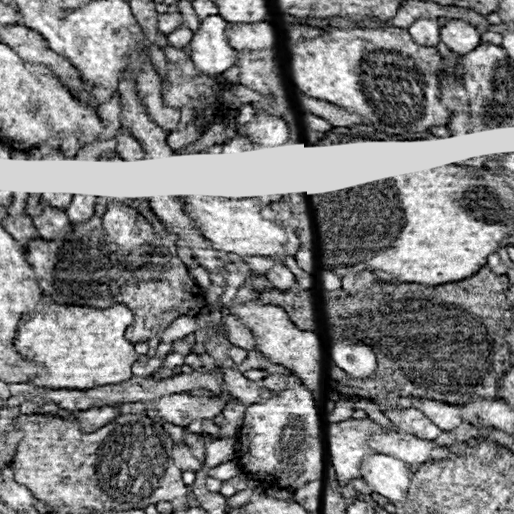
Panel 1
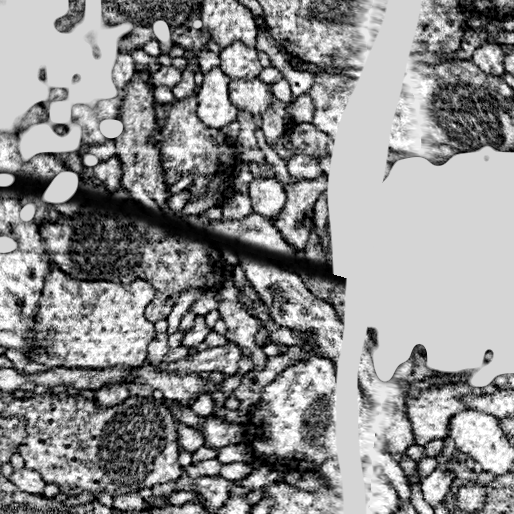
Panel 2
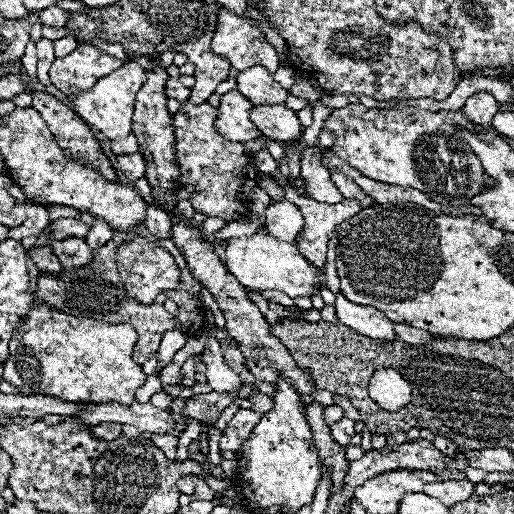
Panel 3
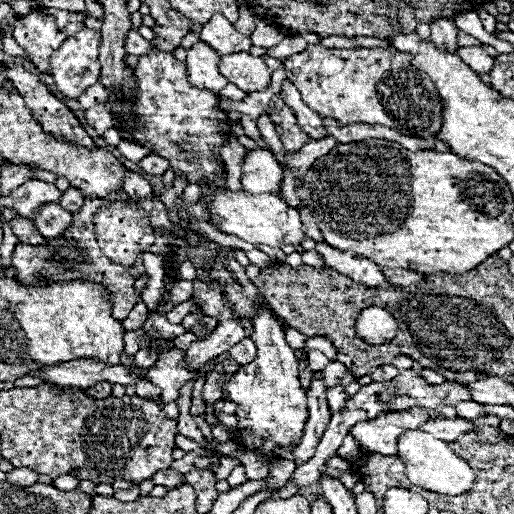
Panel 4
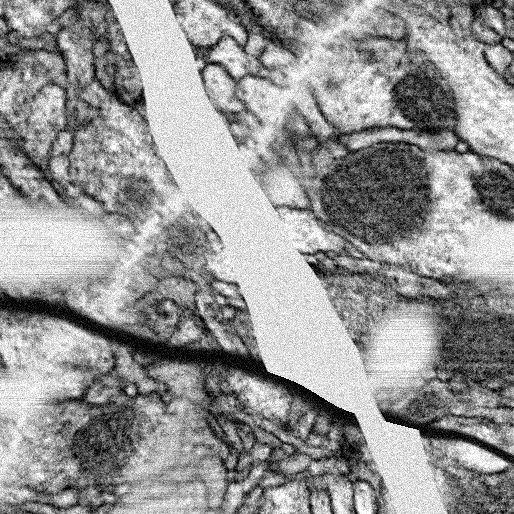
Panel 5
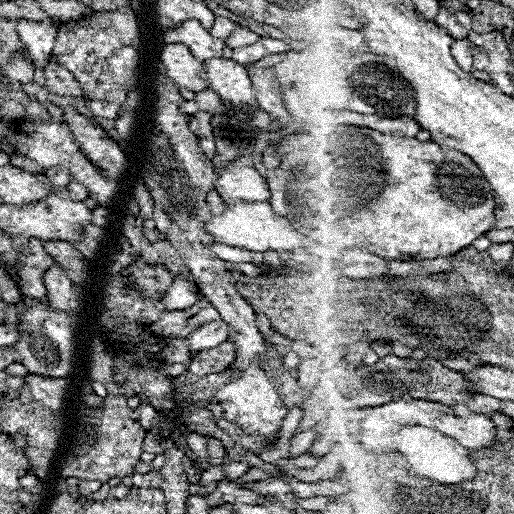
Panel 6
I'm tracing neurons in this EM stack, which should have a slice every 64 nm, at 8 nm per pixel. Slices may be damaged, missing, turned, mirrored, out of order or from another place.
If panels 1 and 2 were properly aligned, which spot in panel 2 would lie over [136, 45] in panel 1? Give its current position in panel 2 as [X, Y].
[139, 103]

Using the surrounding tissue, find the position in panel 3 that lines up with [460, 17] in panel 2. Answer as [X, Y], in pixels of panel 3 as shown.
[458, 69]

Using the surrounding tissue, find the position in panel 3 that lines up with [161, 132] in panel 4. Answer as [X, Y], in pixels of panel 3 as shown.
[192, 178]

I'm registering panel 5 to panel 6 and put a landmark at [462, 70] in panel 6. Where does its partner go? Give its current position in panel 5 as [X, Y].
[496, 77]

